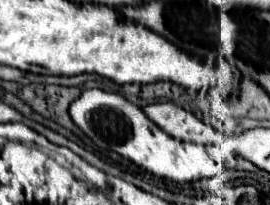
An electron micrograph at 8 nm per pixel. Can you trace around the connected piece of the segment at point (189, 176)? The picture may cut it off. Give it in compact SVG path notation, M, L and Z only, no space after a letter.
M100 88L84 90L80 94L80 98L76 98L70 104L68 114L70 114L72 122L96 146L112 150L112 152L124 156L126 160L134 162L136 166L140 166L140 168L144 168L156 176L162 176L162 178L168 178L174 182L194 182L200 178L218 176L218 172L224 170L224 166L210 156L208 146L178 142L178 140L170 138L168 134L164 134L160 128L156 128L156 124L152 124L144 116L142 108L128 102L120 94L104 92Z

